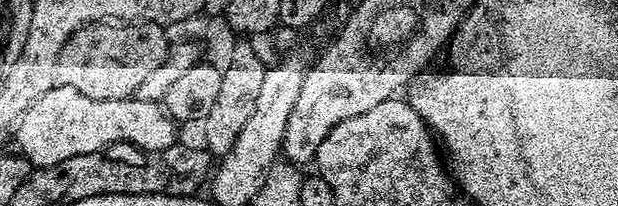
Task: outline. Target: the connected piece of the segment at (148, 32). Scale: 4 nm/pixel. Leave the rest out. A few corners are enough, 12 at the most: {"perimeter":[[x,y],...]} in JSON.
{"perimeter":[[84,25],[56,85],[125,101],[165,61],[168,30]]}

